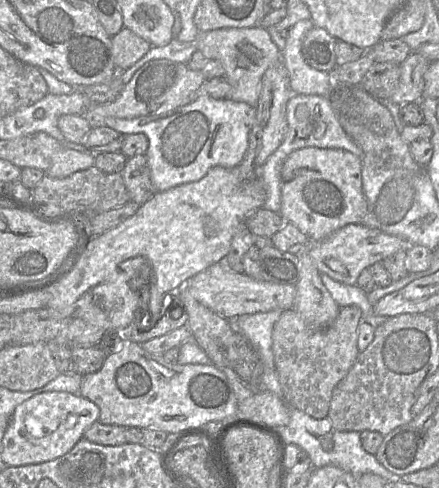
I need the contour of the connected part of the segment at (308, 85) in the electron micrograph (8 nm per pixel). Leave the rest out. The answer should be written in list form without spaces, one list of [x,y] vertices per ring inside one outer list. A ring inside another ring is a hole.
[[[311,19],[293,25],[288,31],[282,57],[289,73],[292,94],[319,95],[329,99],[331,80],[328,72],[310,67],[302,55],[303,40],[313,27]]]

